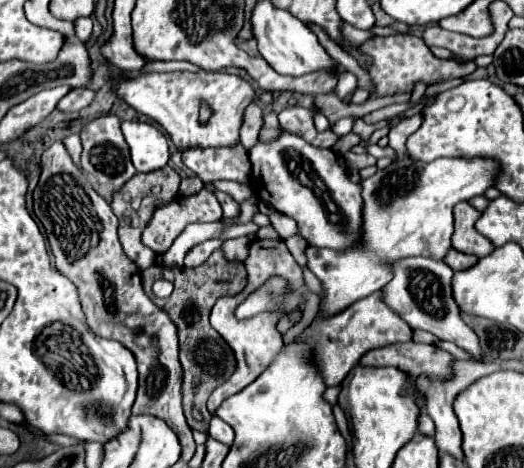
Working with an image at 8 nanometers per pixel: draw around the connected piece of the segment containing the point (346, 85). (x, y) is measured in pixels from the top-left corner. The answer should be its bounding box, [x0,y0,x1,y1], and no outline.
[335,70,358,100]

